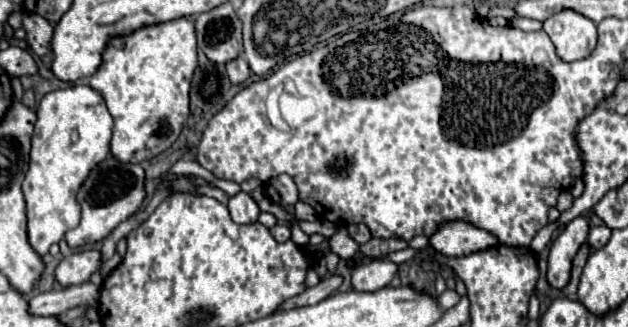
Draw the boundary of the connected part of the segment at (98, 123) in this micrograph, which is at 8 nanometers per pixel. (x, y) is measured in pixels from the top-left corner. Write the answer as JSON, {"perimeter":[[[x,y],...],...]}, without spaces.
{"perimeter":[[[86,83],[46,93],[36,109],[36,117],[22,193],[28,211],[30,245],[38,255],[46,255],[52,243],[58,243],[68,229],[78,225],[80,207],[76,193],[90,169],[110,153],[114,121],[106,109],[104,97]]]}

